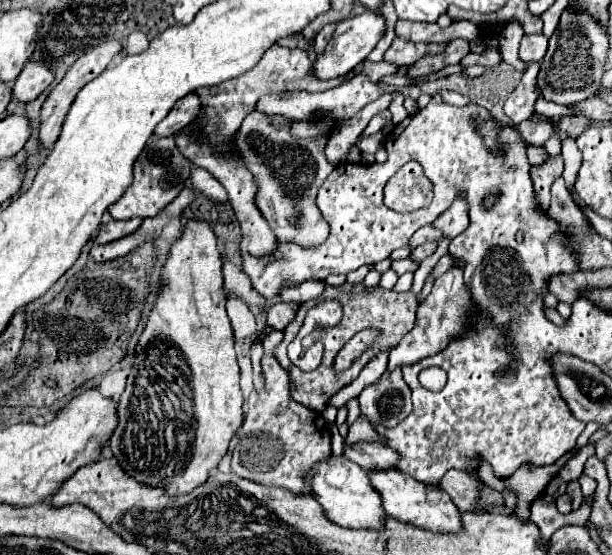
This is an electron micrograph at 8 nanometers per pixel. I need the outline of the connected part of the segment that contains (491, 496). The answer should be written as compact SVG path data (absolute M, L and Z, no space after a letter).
M481 483L481 487L479 487L479 499L477 499L477 503L479 503L479 507L475 511L471 511L471 513L477 513L477 515L485 515L493 507L503 507L505 505L503 495L499 491L495 491L493 487L485 485L485 483Z

